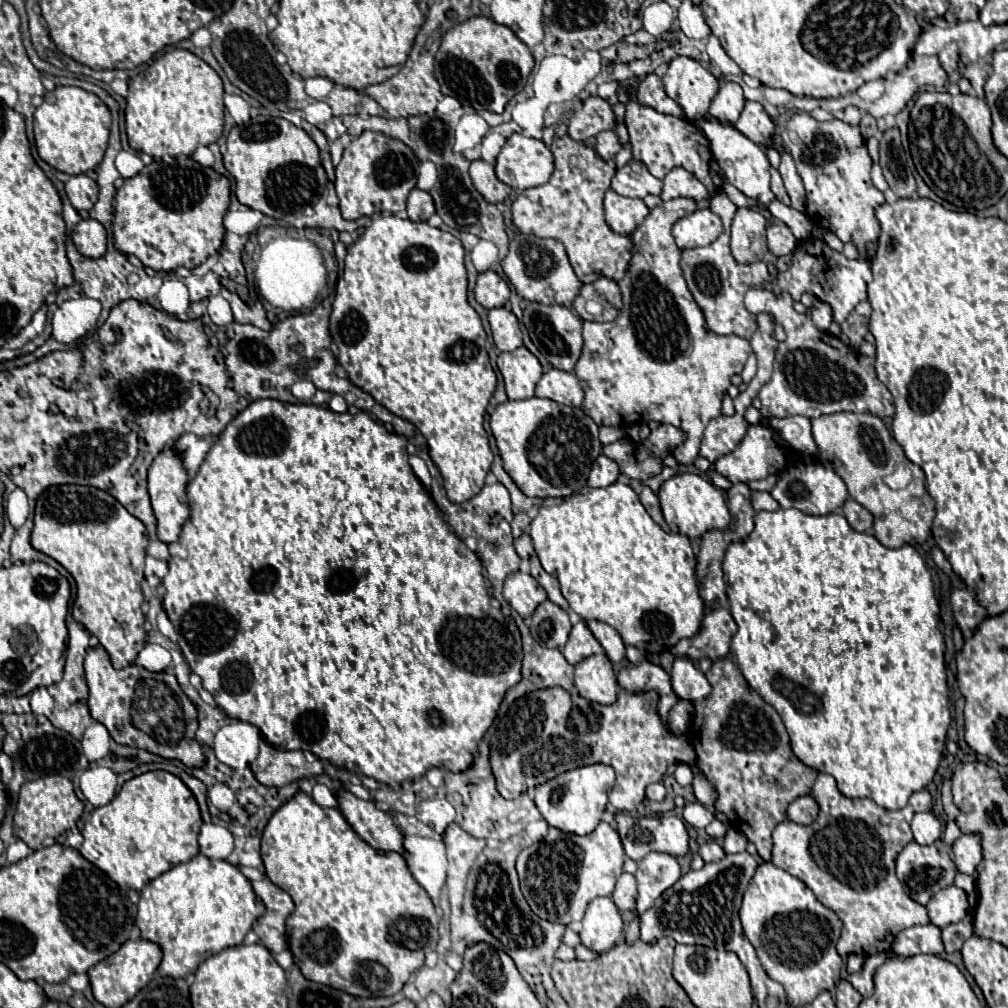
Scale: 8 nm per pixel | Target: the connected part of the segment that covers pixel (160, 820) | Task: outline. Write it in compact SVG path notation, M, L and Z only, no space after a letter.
M148 771L126 781L120 793L108 805L92 811L90 821L86 821L82 829L84 845L80 849L80 855L94 863L98 869L104 869L104 873L108 873L108 877L112 877L112 881L116 881L122 889L128 887L140 891L150 879L156 879L174 865L186 863L198 855L200 827L202 817L198 803L182 779L168 771Z

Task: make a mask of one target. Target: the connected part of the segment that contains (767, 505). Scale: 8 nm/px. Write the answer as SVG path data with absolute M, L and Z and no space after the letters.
M754 491L752 493L752 507L754 507L754 511L776 511L776 509L780 509L778 501L766 491Z

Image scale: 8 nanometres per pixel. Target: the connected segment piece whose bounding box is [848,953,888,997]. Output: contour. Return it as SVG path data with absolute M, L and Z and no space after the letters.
M876 953L866 957L866 963L862 965L860 971L852 973L848 977L848 981L852 983L852 987L862 995L862 997L870 997L874 993L874 985L872 985L872 973L876 971L876 967L880 967L884 961L888 959L888 953Z

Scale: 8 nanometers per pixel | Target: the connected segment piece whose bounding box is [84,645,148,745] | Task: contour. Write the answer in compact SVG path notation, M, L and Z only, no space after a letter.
M102 645L98 647L92 647L88 649L86 653L86 661L84 661L84 669L86 669L86 681L88 681L88 687L90 687L90 697L88 697L88 707L90 707L90 713L96 721L100 721L108 731L110 735L118 741L118 743L132 743L130 741L130 733L144 733L136 728L132 723L132 717L126 717L126 719L118 719L122 715L130 715L132 711L132 701L134 698L134 687L139 680L148 677L147 670L142 667L136 667L136 665L130 665L126 669L114 669L112 663L110 663L110 657L106 653L106 649Z

